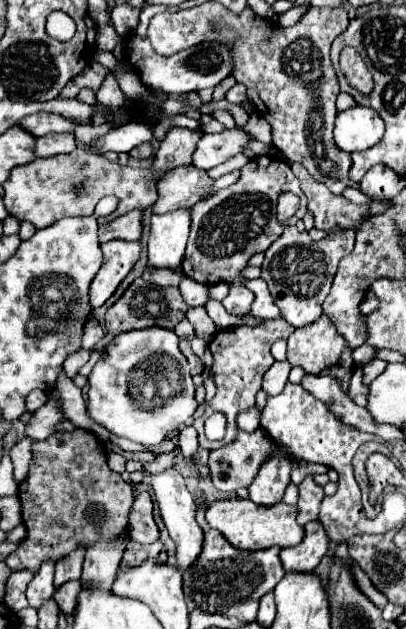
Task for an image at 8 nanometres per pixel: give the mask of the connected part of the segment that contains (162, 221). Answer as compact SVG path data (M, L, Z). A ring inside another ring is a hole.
M187 210L151 216L149 234L149 264L157 268L177 268L183 262L185 244L189 238Z

